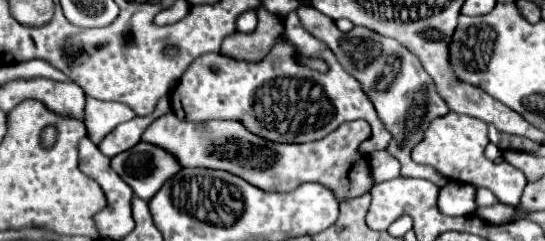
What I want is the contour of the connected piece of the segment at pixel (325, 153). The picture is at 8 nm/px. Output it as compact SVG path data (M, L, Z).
M170 112L168 116L162 116L160 120L156 120L156 124L150 124L146 128L142 140L170 152L178 160L180 166L204 166L204 168L226 170L226 172L232 172L232 174L244 178L246 182L254 184L256 188L260 188L264 192L292 192L294 188L298 188L304 182L316 182L316 184L322 184L324 188L328 188L336 196L336 200L342 202L342 200L348 200L348 198L368 194L374 186L370 158L364 152L360 152L360 144L364 140L368 140L368 136L370 136L370 126L366 124L366 120L356 120L356 122L342 124L340 128L336 128L332 134L328 134L326 138L322 138L318 142L280 144L280 142L270 142L266 138L254 136L250 130L246 130L244 124L240 124L236 120L186 122L186 120L178 120Z

